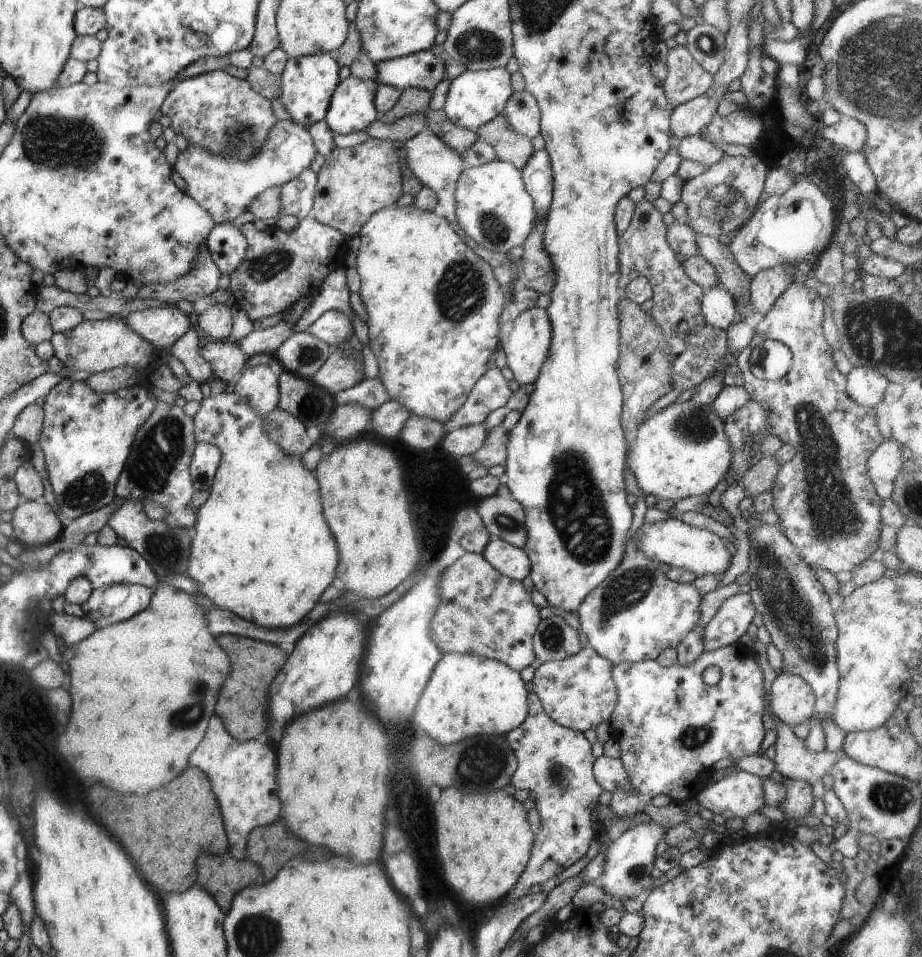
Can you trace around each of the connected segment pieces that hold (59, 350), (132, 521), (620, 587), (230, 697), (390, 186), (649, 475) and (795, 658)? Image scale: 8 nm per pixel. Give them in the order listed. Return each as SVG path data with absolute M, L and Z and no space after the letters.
M124 319L83 321L71 330L55 333L51 342L55 351L54 359L64 362L72 371L87 371L91 375L124 366L144 373L153 361L154 347L129 328Z
M133 499L125 500L113 513L107 525L119 538L124 539L131 549L136 549L149 562L158 578L186 574L191 558L194 529L172 527L163 520L151 520L144 512L141 502Z
M636 547L628 548L618 567L578 608L581 629L589 639L588 646L612 664L657 659L665 649L675 648L699 624L703 595L692 583L669 580L660 566Z
M232 634L220 635L219 645L227 652L231 661L230 677L222 684L218 701L215 705L215 715L224 724L225 730L236 740L248 741L266 731L268 724L268 688L272 680L284 667L287 657L278 645L256 641L250 638Z
M368 138L354 148L336 147L325 156L322 170L317 174L315 198L309 217L350 238L359 235L372 214L393 206L403 196L402 158L402 151L390 140Z
M690 400L673 403L639 426L636 439L627 454L627 466L645 496L680 500L703 496L727 476L733 449L725 434L725 423L714 414L712 406L694 408Z
M754 522L753 532L749 537L750 542L750 567L746 572L751 575L750 592L754 607L758 608L763 618L763 625L772 636L772 643L780 650L783 657L781 673L798 675L806 680L816 696L815 715L820 723L834 714L834 702L839 688L839 671L837 668L838 628L835 622L835 612L830 606L830 597L824 586L816 577L815 570L799 556L796 546L782 534L780 528L774 524Z

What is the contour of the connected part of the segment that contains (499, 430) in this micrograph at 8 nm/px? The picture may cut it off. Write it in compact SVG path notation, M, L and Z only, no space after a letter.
M501 425L492 428L484 445L472 455L474 464L490 469L495 465L504 465L507 458L509 432Z

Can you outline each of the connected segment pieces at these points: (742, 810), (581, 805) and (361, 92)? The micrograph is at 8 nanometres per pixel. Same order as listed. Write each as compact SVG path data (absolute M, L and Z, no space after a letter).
M740 770L736 774L730 774L724 777L720 782L706 786L697 797L702 808L711 810L714 814L720 814L727 819L733 819L735 816L741 819L750 816L750 814L759 813L760 809L766 804L764 794L762 794L762 778Z
M535 693L528 694L528 717L505 738L506 746L516 758L516 770L510 783L516 790L528 790L534 796L534 808L538 810L541 822L530 861L518 883L502 901L504 904L516 903L529 894L532 886L561 874L587 854L600 822L596 813L603 792L593 774L597 759L584 732L554 722Z
M351 75L335 89L325 121L334 134L348 135L365 130L378 120L375 106L379 84L372 80L362 81Z

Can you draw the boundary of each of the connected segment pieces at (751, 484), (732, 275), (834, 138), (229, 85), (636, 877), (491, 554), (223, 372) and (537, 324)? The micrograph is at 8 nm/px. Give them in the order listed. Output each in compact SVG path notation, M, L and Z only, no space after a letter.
M772 455L755 460L754 465L740 480L744 484L747 497L753 498L763 492L771 491L781 466L782 464L778 463Z
M696 234L696 242L698 242L698 255L714 266L720 278L719 287L733 296L738 308L737 314L742 318L755 314L756 310L752 308L750 300L751 276L745 274L736 264L729 246L724 246L714 237L702 234Z
M842 116L838 124L825 128L823 136L845 153L854 153L863 151L867 129L862 122Z
M226 69L209 71L194 77L178 81L168 92L161 107L162 115L172 119L172 128L176 135L182 134L188 143L197 145L200 150L206 150L210 154L218 154L220 158L235 158L240 162L246 162L254 158L259 150L262 150L264 142L270 134L270 128L275 126L277 118L272 110L272 102L263 98L256 92L249 81L231 76Z
M651 820L649 823L639 823L638 826L626 830L623 835L606 848L607 859L603 867L602 875L596 880L596 884L608 895L619 900L630 897L644 897L646 892L653 886L654 880L651 878L655 862L656 846L667 834L667 829L658 822Z
M491 536L481 556L499 574L514 581L523 581L531 572L529 557L523 549L510 545L500 538Z
M210 340L201 347L200 355L210 362L214 378L228 385L236 385L242 375L242 368L250 359L239 348L238 343Z
M533 307L523 311L516 319L512 319L512 322L513 328L508 336L508 343L502 346L507 355L507 367L520 385L534 383L540 375L544 362L548 359L553 340L550 318L544 308Z

